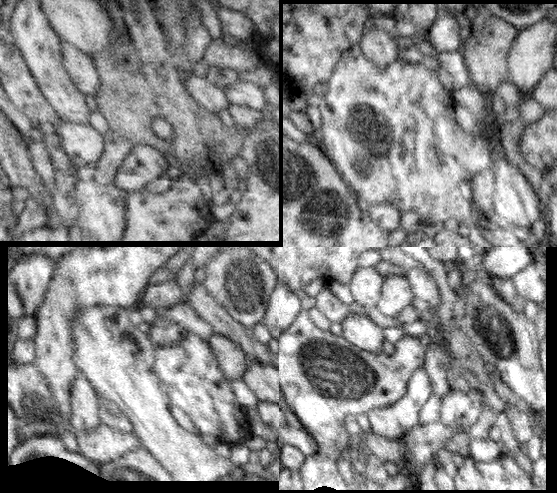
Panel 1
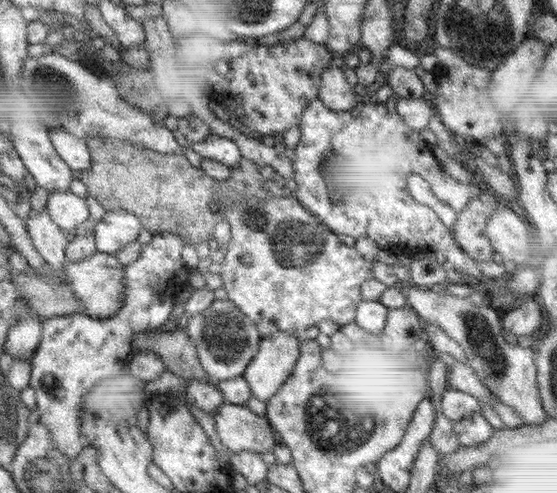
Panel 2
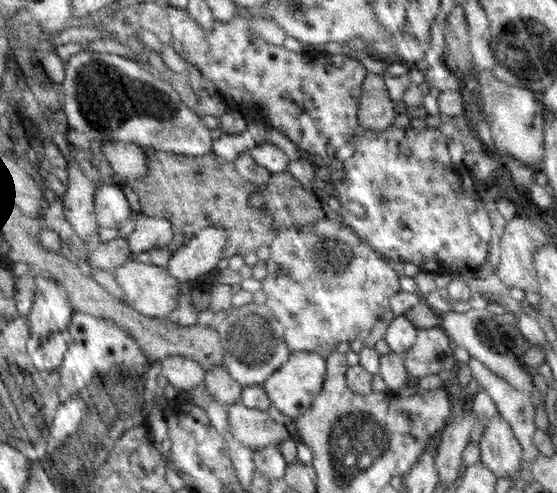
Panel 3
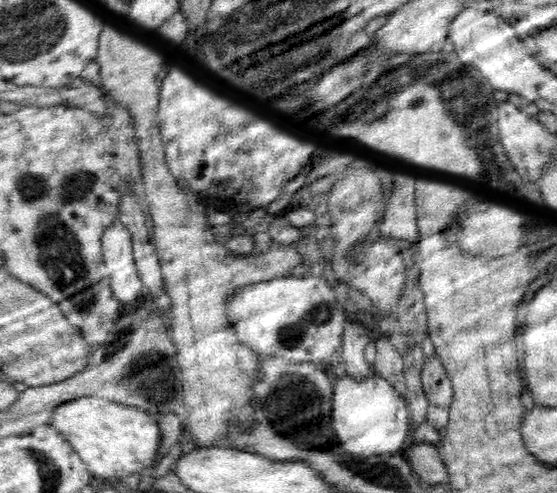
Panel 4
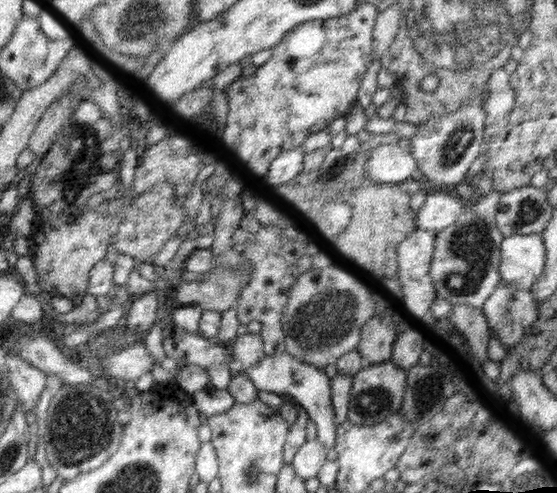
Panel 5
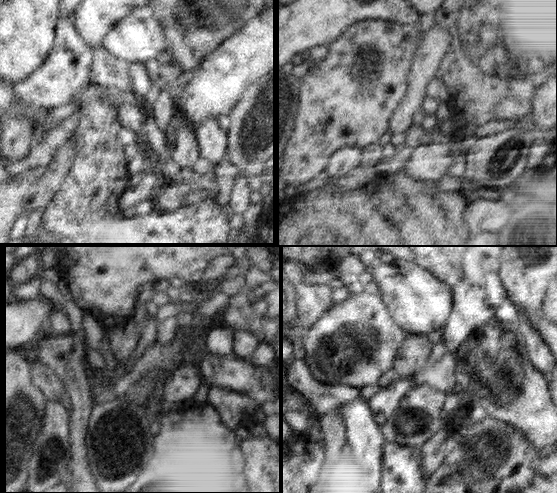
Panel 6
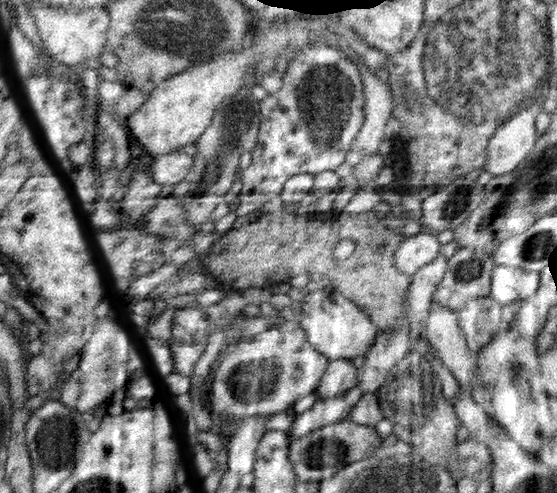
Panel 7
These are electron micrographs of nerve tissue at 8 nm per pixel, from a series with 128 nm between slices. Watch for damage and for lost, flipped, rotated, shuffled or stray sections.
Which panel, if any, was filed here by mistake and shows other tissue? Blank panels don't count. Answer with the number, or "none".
4

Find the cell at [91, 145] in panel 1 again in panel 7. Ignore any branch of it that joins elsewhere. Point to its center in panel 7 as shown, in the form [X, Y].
[418, 249]

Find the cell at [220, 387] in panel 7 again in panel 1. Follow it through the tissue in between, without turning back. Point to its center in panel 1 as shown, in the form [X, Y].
[245, 285]

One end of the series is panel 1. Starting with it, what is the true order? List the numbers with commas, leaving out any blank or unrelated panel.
1, 2, 3, 5, 6, 7

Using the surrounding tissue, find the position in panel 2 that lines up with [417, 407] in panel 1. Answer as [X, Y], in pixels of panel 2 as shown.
[422, 443]

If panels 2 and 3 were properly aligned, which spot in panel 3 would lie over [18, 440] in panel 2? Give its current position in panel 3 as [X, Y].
[41, 430]

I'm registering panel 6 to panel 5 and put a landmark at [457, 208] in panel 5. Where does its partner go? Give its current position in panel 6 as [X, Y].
[513, 206]

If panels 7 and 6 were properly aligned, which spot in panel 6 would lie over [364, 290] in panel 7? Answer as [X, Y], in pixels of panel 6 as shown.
[430, 261]

